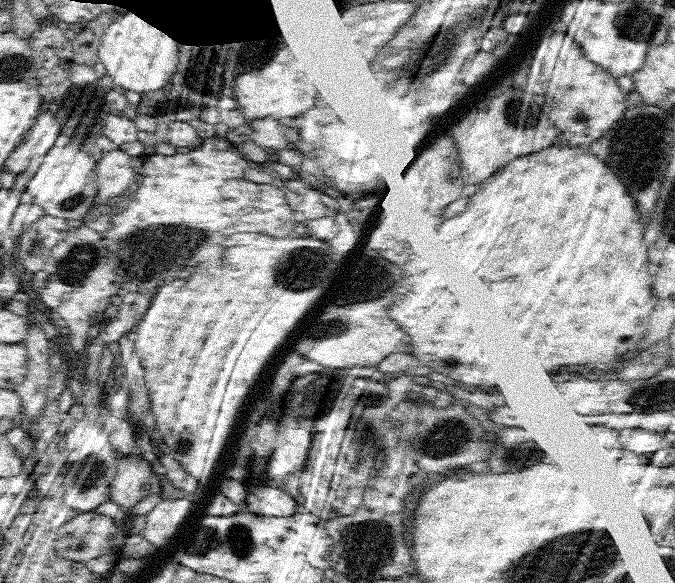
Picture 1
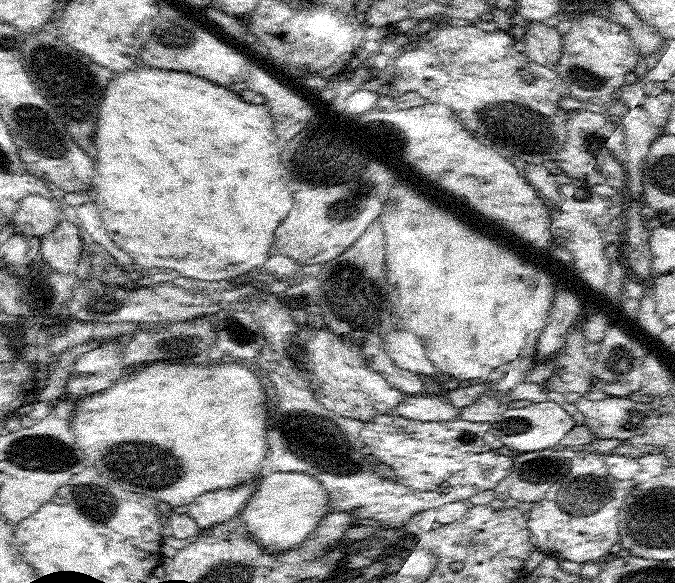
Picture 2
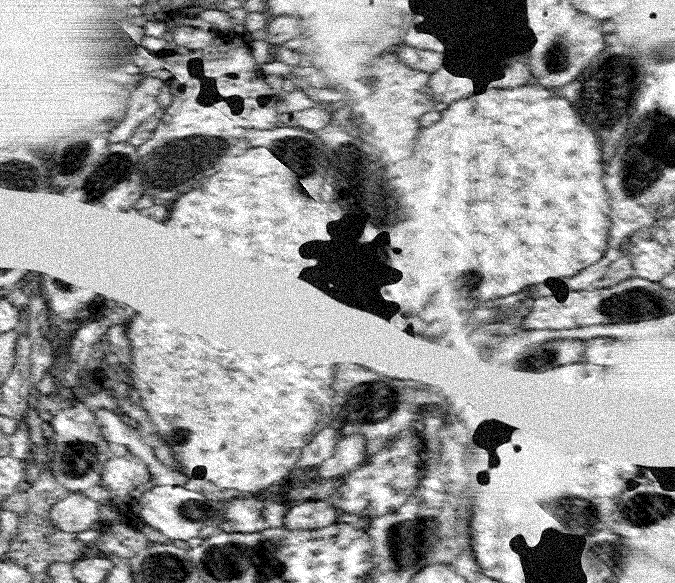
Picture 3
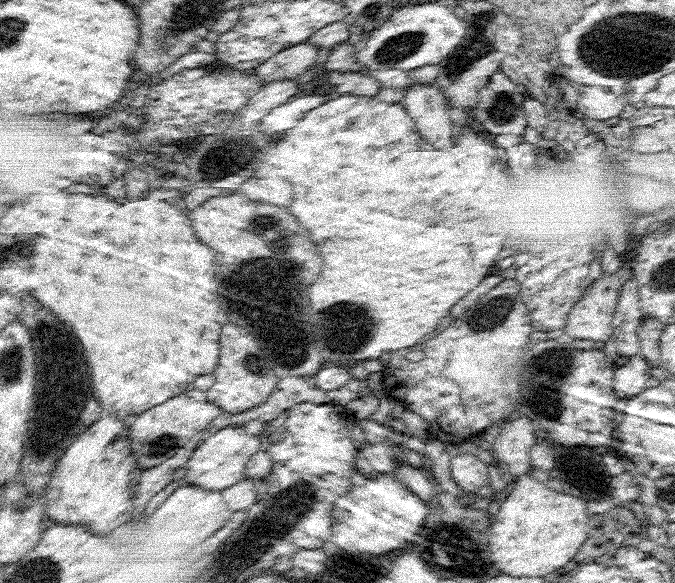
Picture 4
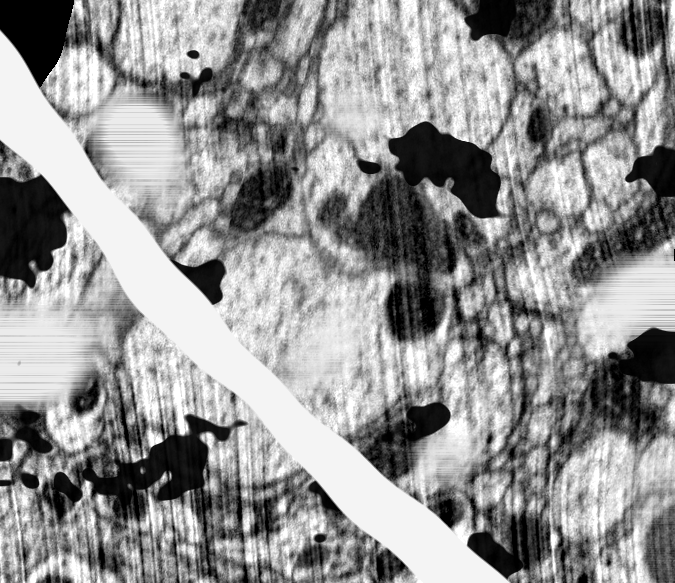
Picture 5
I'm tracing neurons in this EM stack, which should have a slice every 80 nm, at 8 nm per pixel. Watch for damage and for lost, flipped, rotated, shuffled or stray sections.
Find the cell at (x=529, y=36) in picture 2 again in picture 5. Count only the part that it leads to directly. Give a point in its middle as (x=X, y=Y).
(x=485, y=488)

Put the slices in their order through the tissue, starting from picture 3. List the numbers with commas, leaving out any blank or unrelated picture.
3, 1, 2, 5, 4

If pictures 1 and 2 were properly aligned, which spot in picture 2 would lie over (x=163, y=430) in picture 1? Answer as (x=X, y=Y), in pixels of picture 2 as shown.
(x=537, y=334)

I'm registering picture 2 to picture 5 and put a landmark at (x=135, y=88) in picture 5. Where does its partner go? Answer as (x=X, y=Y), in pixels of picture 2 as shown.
(x=283, y=456)

